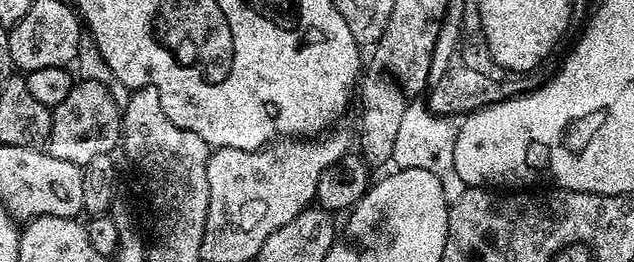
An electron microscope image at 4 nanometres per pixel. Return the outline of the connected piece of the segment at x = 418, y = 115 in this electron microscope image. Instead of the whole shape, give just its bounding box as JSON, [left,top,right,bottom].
[392,99,467,205]

